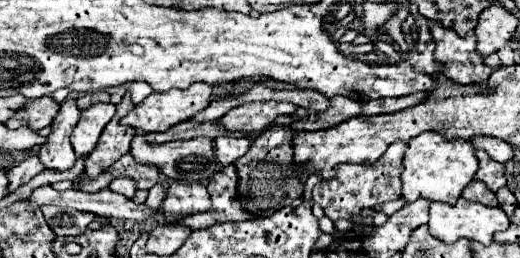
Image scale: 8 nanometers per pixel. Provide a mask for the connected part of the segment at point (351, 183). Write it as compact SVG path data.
M393 142L387 152L375 164L341 164L335 166L335 178L321 180L313 188L313 202L325 210L333 222L337 220L351 220L359 216L363 208L375 208L381 202L397 200L401 196L401 170L403 170L403 156L407 144Z

